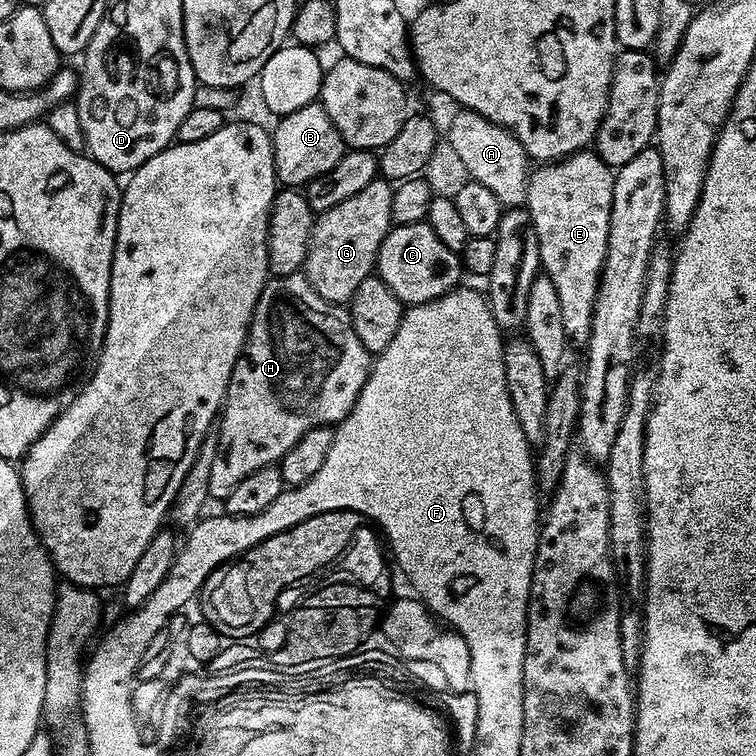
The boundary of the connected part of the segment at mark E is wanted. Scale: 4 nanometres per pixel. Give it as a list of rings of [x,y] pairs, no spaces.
[[[592,150],[541,163],[528,177],[526,209],[537,235],[540,268],[558,292],[565,334],[573,345],[587,345],[590,338],[600,271],[608,249],[615,181],[615,171]]]

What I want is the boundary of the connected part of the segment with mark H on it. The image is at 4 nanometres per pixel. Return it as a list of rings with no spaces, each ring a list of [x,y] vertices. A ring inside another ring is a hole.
[[[300,272],[269,279],[254,306],[254,314],[248,327],[248,337],[244,343],[244,349],[240,351],[240,357],[234,362],[234,370],[230,374],[230,382],[228,383],[228,393],[224,395],[224,406],[218,417],[220,430],[218,448],[210,471],[209,494],[211,499],[222,502],[228,497],[230,490],[234,490],[234,486],[238,486],[238,482],[242,482],[242,478],[246,478],[246,474],[254,474],[254,470],[262,470],[262,466],[279,465],[280,459],[296,445],[298,438],[302,438],[302,434],[306,434],[306,430],[336,426],[341,420],[345,420],[350,414],[362,386],[366,386],[373,363],[373,353],[368,352],[366,346],[362,346],[362,342],[359,341],[358,334],[354,334],[352,313],[345,305],[332,304],[326,298],[322,298]]]

